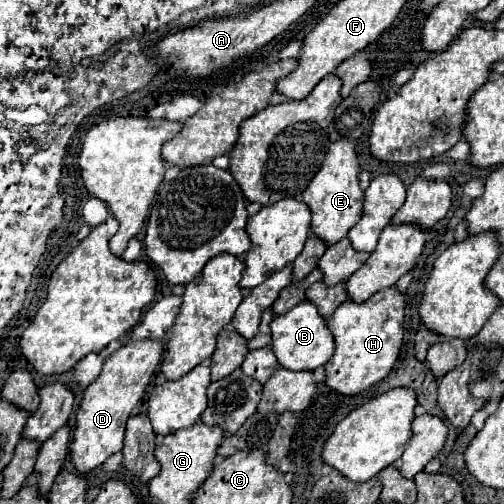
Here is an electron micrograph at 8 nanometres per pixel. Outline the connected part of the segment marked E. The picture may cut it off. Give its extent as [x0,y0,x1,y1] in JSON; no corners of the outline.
[302,140,364,246]

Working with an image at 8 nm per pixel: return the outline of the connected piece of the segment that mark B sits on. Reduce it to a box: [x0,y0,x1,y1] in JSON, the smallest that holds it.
[270,302,332,372]

